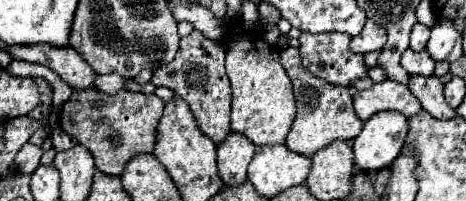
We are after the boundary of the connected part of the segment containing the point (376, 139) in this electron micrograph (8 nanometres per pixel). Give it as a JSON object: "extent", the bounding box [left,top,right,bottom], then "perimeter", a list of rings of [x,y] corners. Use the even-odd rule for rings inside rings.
{"extent":[353,112,407,170],"perimeter":[[[379,112],[371,120],[365,122],[361,134],[353,140],[353,162],[359,170],[381,170],[393,164],[403,148],[403,140],[407,134],[407,118],[399,112]]]}

